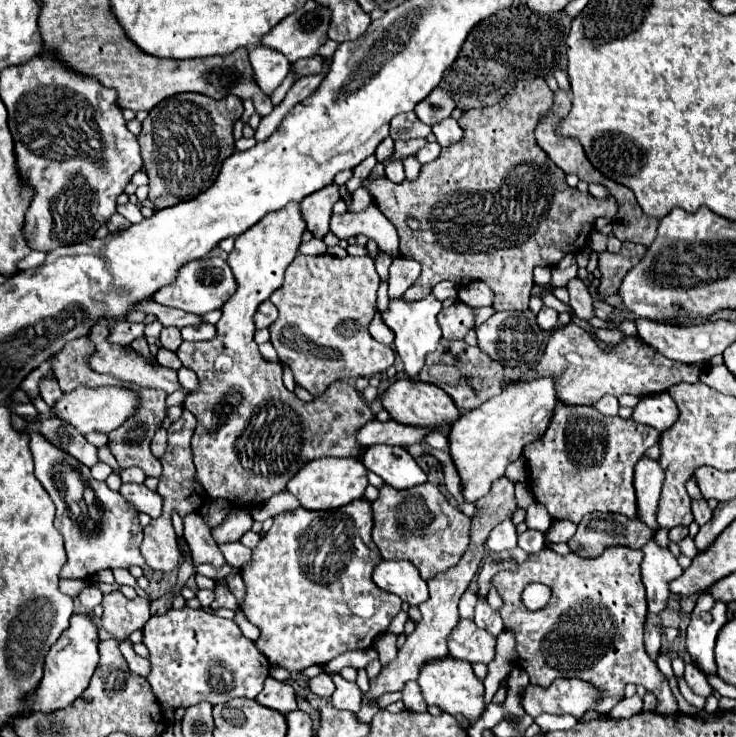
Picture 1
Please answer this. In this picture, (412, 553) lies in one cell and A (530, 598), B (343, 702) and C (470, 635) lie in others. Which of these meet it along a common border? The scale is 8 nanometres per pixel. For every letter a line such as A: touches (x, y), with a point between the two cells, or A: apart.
A: apart
B: apart
C: apart

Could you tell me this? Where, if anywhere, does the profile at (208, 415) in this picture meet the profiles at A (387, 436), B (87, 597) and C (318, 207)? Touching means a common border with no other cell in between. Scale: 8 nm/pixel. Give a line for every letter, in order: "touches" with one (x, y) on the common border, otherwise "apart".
A: touches (357, 431)
B: apart
C: touches (302, 216)

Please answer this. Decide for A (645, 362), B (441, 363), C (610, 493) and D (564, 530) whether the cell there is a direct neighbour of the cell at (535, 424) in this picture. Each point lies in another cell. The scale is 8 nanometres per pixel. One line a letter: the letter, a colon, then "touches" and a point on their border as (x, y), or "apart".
A: touches (544, 376)
B: touches (484, 401)
C: touches (546, 429)
D: apart

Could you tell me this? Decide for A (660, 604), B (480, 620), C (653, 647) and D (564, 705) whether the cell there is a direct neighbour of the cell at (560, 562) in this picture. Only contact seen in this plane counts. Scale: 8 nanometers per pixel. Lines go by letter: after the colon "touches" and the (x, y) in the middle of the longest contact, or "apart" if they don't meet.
A: touches (642, 581)
B: touches (502, 620)
C: touches (643, 641)
D: touches (576, 678)

